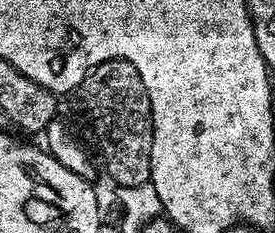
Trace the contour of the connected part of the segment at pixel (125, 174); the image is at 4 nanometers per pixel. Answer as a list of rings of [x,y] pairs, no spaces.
[[[121,58],[106,60],[90,70],[82,84],[76,87],[74,99],[90,133],[96,137],[96,150],[100,153],[99,165],[113,178],[117,186],[144,185],[152,181],[152,101],[142,84],[142,76],[134,64]]]

